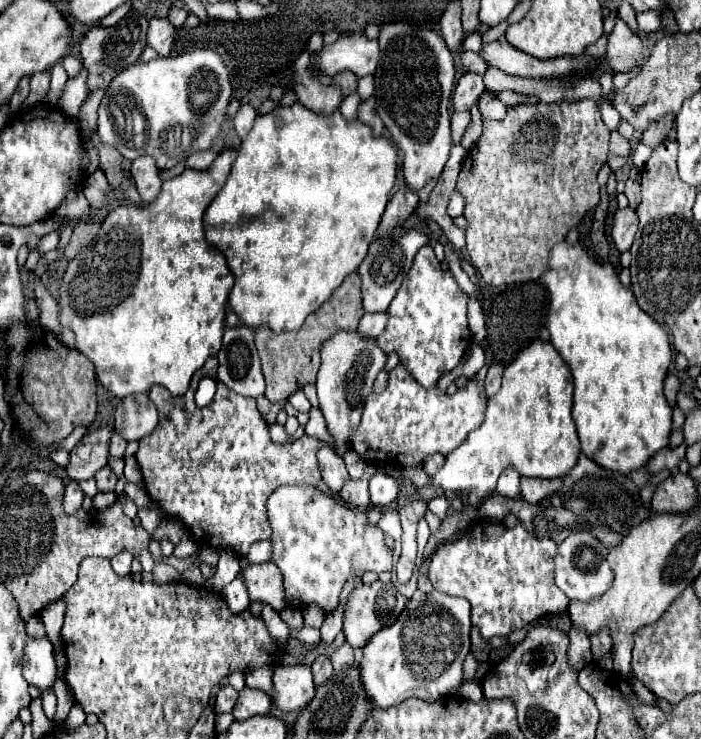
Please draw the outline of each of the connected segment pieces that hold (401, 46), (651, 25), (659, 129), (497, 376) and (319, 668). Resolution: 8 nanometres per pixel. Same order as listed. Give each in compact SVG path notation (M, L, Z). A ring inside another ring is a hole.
M401 21L383 25L379 41L381 65L375 71L377 113L395 145L403 151L405 183L419 191L429 179L441 175L453 147L449 115L455 89L453 55L437 31Z
M645 11L638 13L636 16L638 26L645 31L645 33L653 33L659 29L659 17L658 11Z
M671 113L665 115L665 117L661 117L661 119L657 119L657 121L653 121L653 123L643 131L643 135L641 135L643 143L655 149L661 141L667 139L667 135L669 135L671 129L673 129L673 123L675 123L675 115L671 115Z
M491 365L489 367L487 379L485 379L485 393L487 393L487 397L493 397L499 391L501 375L503 375L503 365Z
M319 655L315 659L315 663L311 665L311 669L313 669L313 681L315 681L315 685L325 683L333 675L333 665L331 665L331 659L327 655Z

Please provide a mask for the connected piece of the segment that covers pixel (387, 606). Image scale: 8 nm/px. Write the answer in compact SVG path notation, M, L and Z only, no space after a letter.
M375 581L373 585L361 585L361 587L357 587L351 593L349 603L347 603L347 611L345 611L343 631L345 631L347 643L353 645L353 647L365 647L375 633L379 633L383 627L395 623L395 619L403 611L405 603L407 603L407 599L399 593L399 589L395 587L395 583Z

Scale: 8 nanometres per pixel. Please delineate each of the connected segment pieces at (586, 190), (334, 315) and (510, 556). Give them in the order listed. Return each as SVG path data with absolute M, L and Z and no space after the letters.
M595 101L537 103L507 109L505 119L483 119L483 135L463 161L457 189L465 197L467 253L487 285L515 285L537 281L547 269L549 249L563 241L571 227L599 203L597 171L609 153L609 129L601 121Z
M351 273L327 301L305 319L305 323L297 331L271 333L271 329L267 327L255 329L255 345L267 381L265 397L271 403L287 401L305 383L315 383L315 375L319 371L319 345L325 341L325 337L331 337L331 333L339 329L357 329L363 313L365 311L361 305L361 279L357 273Z
M499 521L485 523L485 527L475 525L463 537L449 541L435 551L429 563L429 577L437 591L467 599L471 603L471 623L479 627L485 639L491 639L497 635L509 635L511 631L521 629L523 625L531 623L533 619L539 619L541 615L561 613L567 609L569 599L565 597L565 593L559 591L551 577L551 561L555 557L555 549L557 543L553 539L537 539L521 523L517 523L515 527L505 527Z

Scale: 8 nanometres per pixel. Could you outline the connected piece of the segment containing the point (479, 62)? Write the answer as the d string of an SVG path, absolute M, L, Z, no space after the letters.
M465 51L461 55L461 65L467 69L467 71L475 71L479 75L483 75L487 69L489 69L489 63L483 59L483 55L479 53L473 53L473 51Z

